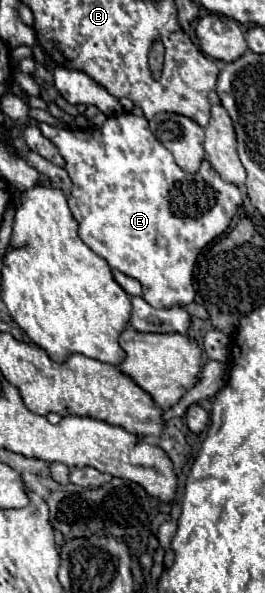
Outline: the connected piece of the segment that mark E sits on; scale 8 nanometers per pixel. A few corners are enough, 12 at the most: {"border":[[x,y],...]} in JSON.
{"border":[[144,116],[40,130],[84,244],[154,308],[242,204],[184,172]]}

